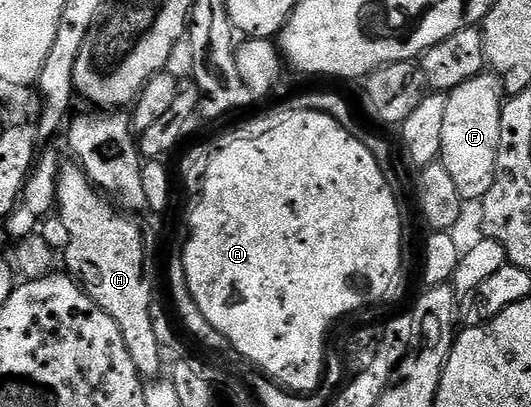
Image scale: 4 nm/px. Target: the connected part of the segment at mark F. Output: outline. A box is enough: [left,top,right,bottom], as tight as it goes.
[439,73,502,200]

